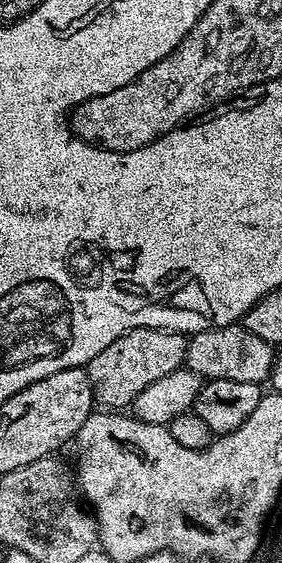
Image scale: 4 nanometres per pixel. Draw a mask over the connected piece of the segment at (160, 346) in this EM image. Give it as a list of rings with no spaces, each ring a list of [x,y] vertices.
[[[129,330],[115,344],[107,344],[87,367],[94,403],[101,408],[132,407],[135,396],[147,384],[155,384],[155,380],[185,366],[186,341],[186,335],[167,330]]]

